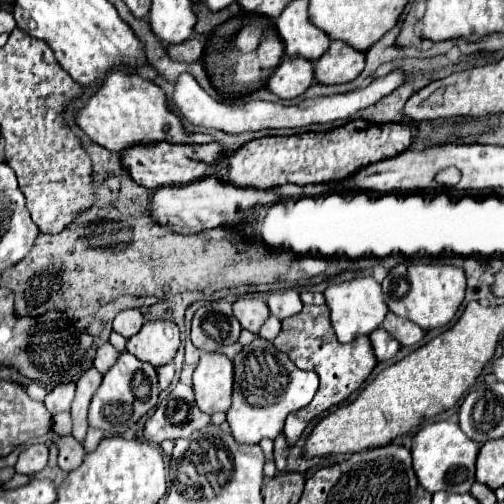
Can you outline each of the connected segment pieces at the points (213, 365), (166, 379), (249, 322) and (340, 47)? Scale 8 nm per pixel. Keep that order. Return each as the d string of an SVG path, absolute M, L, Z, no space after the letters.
M202 353L194 369L196 403L204 413L226 411L230 407L234 363L222 353Z
M174 363L158 367L158 379L160 379L160 387L168 389L170 383L172 383L172 379L174 379Z
M262 297L240 299L234 303L234 317L244 329L258 333L260 325L264 325L264 321L270 317L270 309Z
M332 41L328 51L314 63L314 79L324 85L348 83L364 69L364 53L344 41Z

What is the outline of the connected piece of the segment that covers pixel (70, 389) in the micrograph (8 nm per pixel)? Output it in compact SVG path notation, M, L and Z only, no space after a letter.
M56 385L44 399L46 409L56 415L60 411L70 411L74 399L74 385Z

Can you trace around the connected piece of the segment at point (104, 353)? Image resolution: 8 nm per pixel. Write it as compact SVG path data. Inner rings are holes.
M110 343L98 347L96 357L94 357L94 367L98 369L98 373L100 373L100 375L108 373L108 369L116 363L116 357L118 357L118 355L120 355L120 353L118 353Z

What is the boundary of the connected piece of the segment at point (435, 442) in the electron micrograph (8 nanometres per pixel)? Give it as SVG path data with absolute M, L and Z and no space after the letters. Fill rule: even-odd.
M434 421L426 423L412 441L412 459L414 471L420 485L430 491L450 491L450 493L468 493L474 483L474 465L480 453L480 443L468 439L458 423L452 421Z

